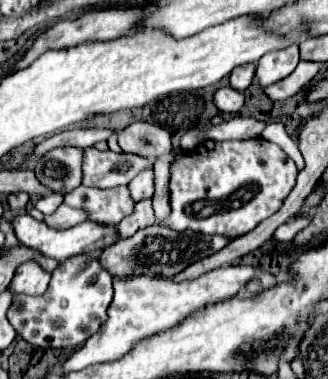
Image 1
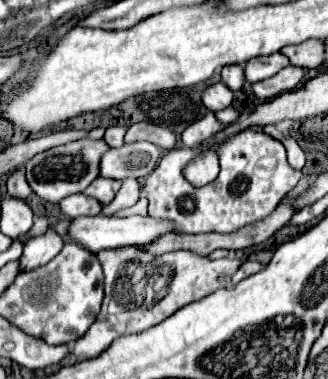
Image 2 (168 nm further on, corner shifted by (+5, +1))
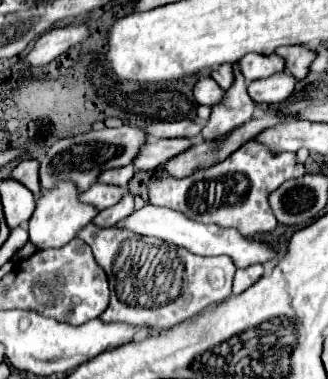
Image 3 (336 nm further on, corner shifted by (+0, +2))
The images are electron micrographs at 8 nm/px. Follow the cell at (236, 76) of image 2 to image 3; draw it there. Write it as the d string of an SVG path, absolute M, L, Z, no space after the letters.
M225 63L225 65L221 65L221 67L217 67L217 69L213 69L213 73L211 73L211 77L227 91L231 85L233 85L233 81L235 81L235 75L233 75L233 65L231 63Z

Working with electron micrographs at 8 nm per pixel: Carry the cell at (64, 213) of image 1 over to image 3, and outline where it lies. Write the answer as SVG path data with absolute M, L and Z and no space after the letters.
M95 183L93 187L89 187L89 191L81 193L79 201L83 203L89 203L93 205L97 211L105 209L105 207L111 207L113 203L117 203L123 195L123 189L121 187L109 187L109 185L101 185L101 183Z

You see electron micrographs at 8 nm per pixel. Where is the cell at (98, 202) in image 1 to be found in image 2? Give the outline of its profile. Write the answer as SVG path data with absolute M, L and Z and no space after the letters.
M98 176L86 190L84 190L84 194L86 196L92 196L92 198L96 198L96 200L100 200L104 206L108 204L108 200L112 200L114 196L116 196L116 192L120 190L120 180L108 180L108 178L102 178L102 176Z

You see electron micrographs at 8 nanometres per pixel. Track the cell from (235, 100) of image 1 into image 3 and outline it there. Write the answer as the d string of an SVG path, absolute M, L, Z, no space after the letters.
M211 77L199 79L193 91L195 91L197 103L199 103L199 105L207 105L207 107L213 107L213 105L221 103L223 97L225 97L225 91L223 91Z

